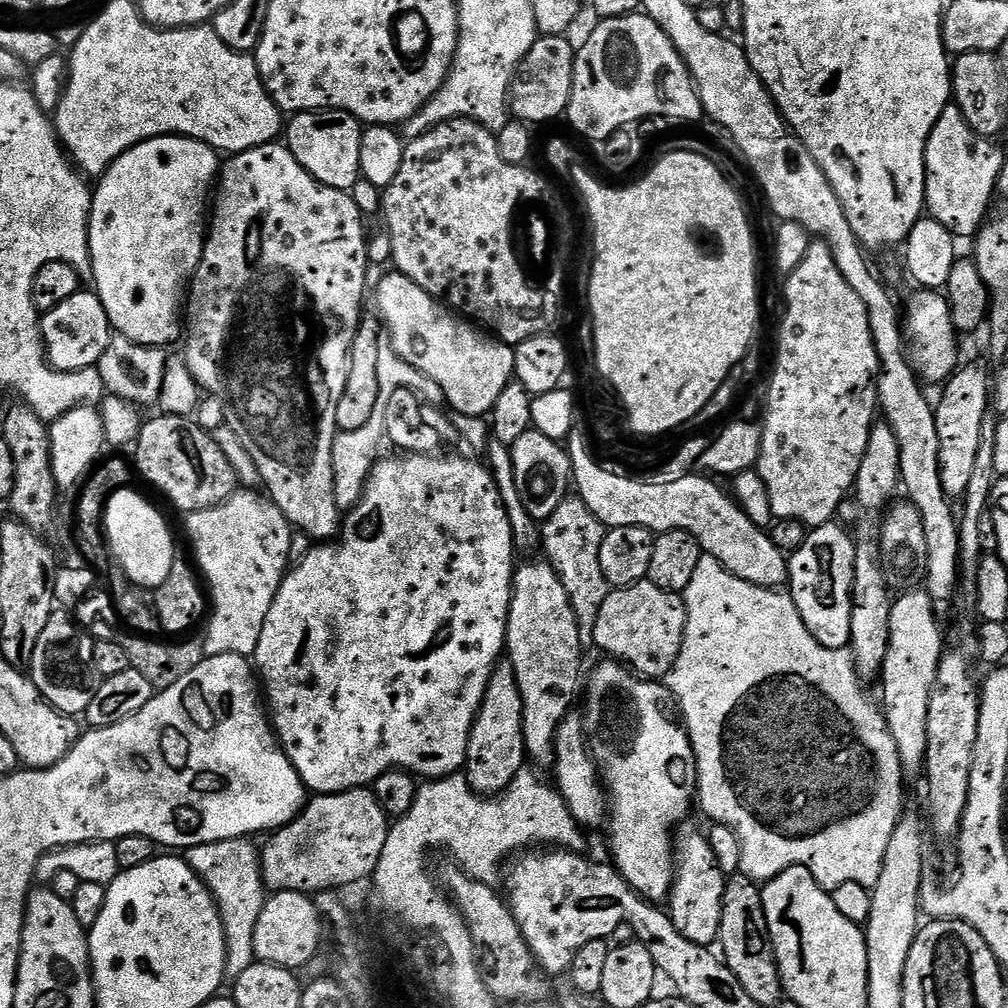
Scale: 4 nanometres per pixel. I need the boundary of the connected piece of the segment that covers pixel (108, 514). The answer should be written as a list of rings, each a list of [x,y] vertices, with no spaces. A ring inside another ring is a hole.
[[[121,490],[108,499],[102,513],[102,532],[107,547],[109,544],[116,555],[115,563],[119,568],[136,584],[155,590],[166,582],[178,548],[163,514],[146,497],[132,491]]]

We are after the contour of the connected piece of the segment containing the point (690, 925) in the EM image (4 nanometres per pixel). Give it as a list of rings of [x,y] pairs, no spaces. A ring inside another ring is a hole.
[[[681,823],[674,836],[674,875],[666,911],[682,938],[690,938],[690,942],[695,944],[712,946],[720,938],[726,875],[719,868],[707,835],[703,831],[696,832],[695,826],[688,823]]]

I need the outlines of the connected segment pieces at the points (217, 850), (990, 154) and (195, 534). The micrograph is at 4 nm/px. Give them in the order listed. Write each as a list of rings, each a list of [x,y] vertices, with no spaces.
[[[248,838],[210,842],[189,848],[182,856],[192,867],[194,874],[198,874],[200,881],[210,890],[220,912],[228,951],[224,975],[228,978],[242,975],[246,970],[250,970],[252,964],[257,963],[254,954],[254,926],[258,926],[258,918],[262,915],[266,885],[260,869],[261,853],[252,843]]]
[[[955,102],[948,103],[930,130],[924,151],[924,207],[927,215],[942,222],[954,237],[975,237],[989,217],[988,207],[992,195],[997,195],[1000,171],[1006,162],[1006,156],[992,144],[989,137],[970,130]]]
[[[237,490],[232,493],[229,500],[223,500],[218,506],[201,512],[189,512],[186,516],[188,536],[192,539],[193,550],[196,551],[195,563],[198,568],[200,563],[199,571],[202,576],[204,571],[203,579],[210,593],[210,615],[206,620],[208,629],[205,630],[204,636],[202,635],[205,656],[238,654],[249,658],[255,657],[258,638],[262,638],[266,614],[270,614],[270,606],[290,568],[288,555],[294,529],[271,498],[264,494],[259,496],[252,491],[256,490]]]

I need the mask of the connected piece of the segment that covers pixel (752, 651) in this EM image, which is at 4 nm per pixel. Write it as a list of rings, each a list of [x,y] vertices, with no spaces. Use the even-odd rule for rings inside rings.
[[[707,554],[701,555],[698,567],[694,569],[694,578],[690,578],[690,586],[682,595],[686,610],[684,641],[678,658],[666,677],[666,687],[672,694],[696,755],[699,807],[700,804],[704,807],[705,814],[712,819],[710,821],[728,827],[737,836],[741,848],[739,871],[751,880],[767,882],[773,880],[782,870],[797,864],[810,870],[810,874],[814,874],[823,888],[831,890],[842,886],[842,882],[858,882],[863,888],[870,890],[876,885],[884,848],[904,810],[906,777],[883,711],[877,705],[875,708],[864,697],[865,685],[856,674],[851,651],[848,648],[827,648],[818,643],[802,622],[798,606],[794,606],[787,591],[754,586],[742,578],[731,576],[714,557]],[[868,748],[880,752],[880,788],[874,781],[864,777],[864,767],[868,764]]]

